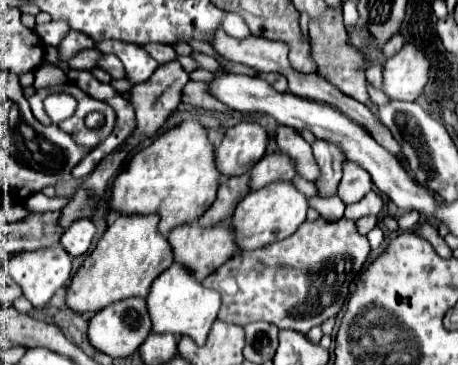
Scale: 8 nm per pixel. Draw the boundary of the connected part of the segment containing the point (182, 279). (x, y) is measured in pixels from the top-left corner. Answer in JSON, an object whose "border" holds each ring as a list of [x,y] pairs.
{"border":[[[174,263],[152,283],[146,305],[152,319],[152,333],[172,333],[176,337],[188,335],[196,345],[204,345],[220,309],[220,293],[202,287],[188,269]]]}

